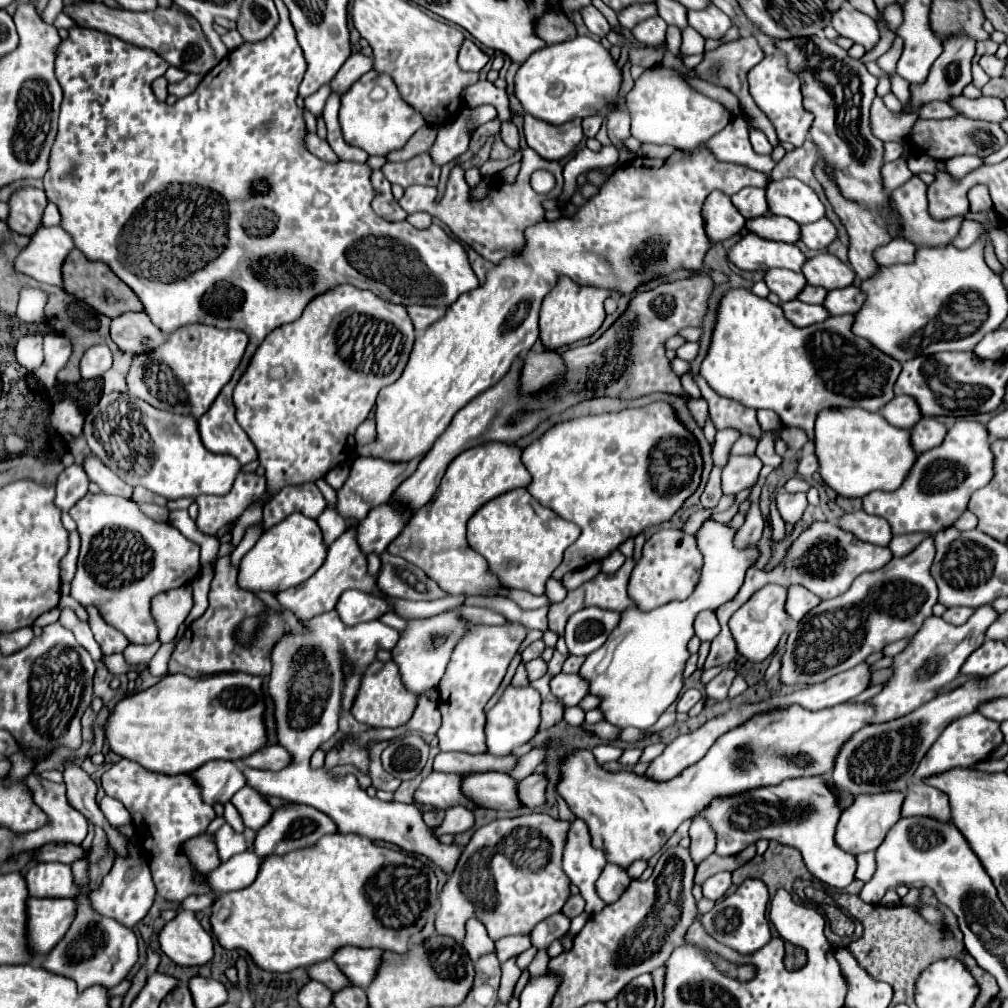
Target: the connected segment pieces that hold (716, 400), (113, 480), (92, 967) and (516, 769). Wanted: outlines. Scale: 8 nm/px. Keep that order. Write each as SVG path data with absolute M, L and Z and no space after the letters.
M696 375L694 381L698 383L702 397L706 397L706 401L710 405L710 421L716 427L716 431L720 431L720 429L736 429L740 435L750 435L752 439L760 441L762 429L760 429L760 423L756 419L754 409L738 405L738 401L718 397L718 393L714 393L710 389L710 385L700 375Z
M94 453L86 455L84 459L84 471L88 473L90 481L102 487L104 493L110 495L120 495L120 497L132 497L132 487L120 477L114 474L106 465L102 465L102 461L98 461L98 457L94 457Z
M82 857L70 865L74 885L80 889L78 895L74 897L76 917L74 917L70 929L66 931L66 935L56 943L56 947L42 961L42 967L46 971L74 979L78 983L80 991L84 991L92 985L100 985L106 989L118 985L128 975L128 971L134 967L134 963L138 961L138 939L136 939L134 931L124 925L118 925L118 921L114 921L114 919L100 917L92 909L88 863L90 863L88 857Z
M532 749L532 751L528 751L526 755L518 757L516 765L508 771L508 775L510 775L512 779L520 781L520 779L524 779L526 775L530 775L530 773L542 763L542 759L544 759L544 749Z

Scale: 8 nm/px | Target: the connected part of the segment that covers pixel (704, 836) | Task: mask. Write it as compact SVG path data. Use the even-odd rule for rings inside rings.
M694 819L692 827L690 827L690 837L692 837L692 845L690 845L690 855L694 859L694 863L706 859L710 853L714 853L716 847L716 835L712 825L706 819Z

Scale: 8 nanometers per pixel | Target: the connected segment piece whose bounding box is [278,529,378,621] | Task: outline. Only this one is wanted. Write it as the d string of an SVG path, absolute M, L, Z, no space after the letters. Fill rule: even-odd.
M346 529L330 547L328 547L328 557L324 561L324 565L304 583L292 589L286 589L282 593L278 593L278 601L286 607L292 609L296 613L298 619L306 621L318 613L326 613L330 609L336 607L340 595L348 589L360 589L366 593L378 593L372 591L376 585L374 577L368 573L368 561L366 555L362 553L358 541L356 541L356 529Z

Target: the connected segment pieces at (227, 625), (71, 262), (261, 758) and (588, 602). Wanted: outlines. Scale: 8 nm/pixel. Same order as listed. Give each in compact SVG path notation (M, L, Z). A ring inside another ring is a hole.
M220 557L214 565L214 579L210 587L210 605L206 613L196 619L176 645L168 673L186 673L188 677L200 677L200 675L214 675L214 673L226 673L226 671L242 671L258 677L268 677L270 675L270 649L274 647L274 641L282 635L288 633L284 621L280 615L274 611L266 609L266 605L256 599L250 591L244 591L238 587L236 577L234 577L234 567L230 565L230 557ZM256 615L262 619L260 631L254 643L250 647L242 647L234 643L234 629L242 623L242 619Z
M72 249L66 257L66 261L62 263L62 283L64 283L64 291L70 293L72 297L88 303L92 309L96 309L102 315L108 317L116 317L116 313L126 313L126 311L142 311L142 305L138 301L138 297L134 295L134 291L122 283L108 265L104 263L94 263L88 261L78 249Z
M264 745L260 751L248 755L246 759L242 759L242 763L246 767L254 767L254 769L270 769L270 771L278 771L282 767L286 767L290 761L288 751L280 745Z
M626 557L624 565L612 575L596 575L594 579L582 583L578 589L568 591L562 603L556 603L548 611L548 627L558 635L564 633L568 617L586 607L600 607L610 611L624 611L632 605L632 599L626 593L630 573L635 566L633 557Z

